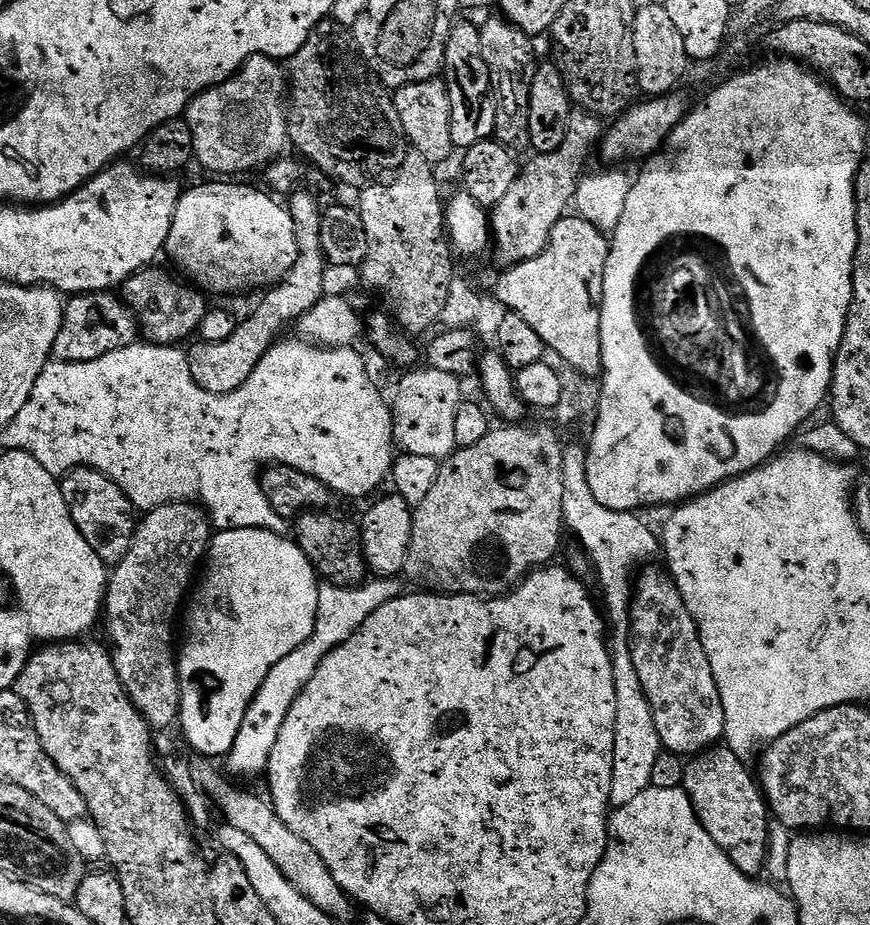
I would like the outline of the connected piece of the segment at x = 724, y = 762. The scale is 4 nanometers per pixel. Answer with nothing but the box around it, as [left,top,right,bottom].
[682,746,770,872]

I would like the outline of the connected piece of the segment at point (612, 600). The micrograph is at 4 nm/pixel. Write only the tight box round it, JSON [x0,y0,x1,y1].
[564,469,664,808]

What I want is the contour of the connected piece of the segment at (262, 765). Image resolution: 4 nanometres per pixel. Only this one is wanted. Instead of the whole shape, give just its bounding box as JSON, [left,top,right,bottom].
[226,578,405,776]

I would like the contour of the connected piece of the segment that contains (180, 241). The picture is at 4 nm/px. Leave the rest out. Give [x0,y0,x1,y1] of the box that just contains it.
[166,182,300,294]

